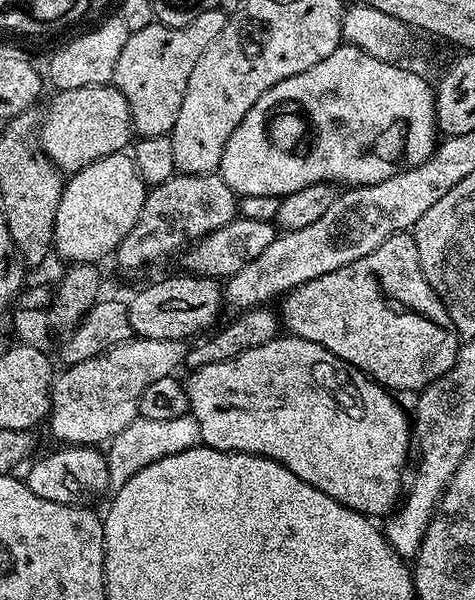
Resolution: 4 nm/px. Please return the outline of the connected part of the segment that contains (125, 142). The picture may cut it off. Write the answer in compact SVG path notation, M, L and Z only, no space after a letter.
M98 84L97 86L85 86L77 90L56 91L47 113L41 116L41 123L37 128L37 143L44 156L57 165L60 172L74 174L97 162L97 158L105 158L114 152L122 152L132 143L133 129L129 104L125 98L113 86Z

